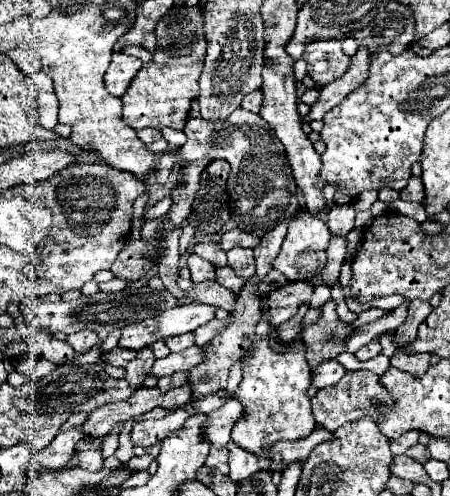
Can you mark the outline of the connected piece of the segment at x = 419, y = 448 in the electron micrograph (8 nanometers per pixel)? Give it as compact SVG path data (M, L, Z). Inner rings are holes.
M420 443L412 445L410 449L406 449L406 455L412 457L412 459L416 459L416 461L422 463L422 465L430 459L430 457L428 457L428 447L426 447L426 445L420 445Z

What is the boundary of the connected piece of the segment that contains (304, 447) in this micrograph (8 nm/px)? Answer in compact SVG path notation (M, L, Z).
M314 429L312 435L300 439L300 441L280 441L272 445L268 457L270 457L270 471L284 471L292 461L306 461L310 451L322 443L330 441L332 433L326 429Z

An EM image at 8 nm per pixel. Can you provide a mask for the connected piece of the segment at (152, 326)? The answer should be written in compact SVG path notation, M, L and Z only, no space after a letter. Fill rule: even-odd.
M176 305L174 309L168 309L156 317L148 317L140 323L130 323L122 329L122 337L118 341L118 347L124 349L142 349L146 345L152 345L158 339L182 335L196 331L200 325L214 319L216 307L212 305Z

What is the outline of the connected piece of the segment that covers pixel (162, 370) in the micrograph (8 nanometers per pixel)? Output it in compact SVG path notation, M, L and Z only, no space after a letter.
M194 345L194 347L188 347L188 349L180 351L180 353L170 353L164 359L156 359L156 363L154 363L154 367L150 369L148 375L154 375L156 379L160 379L160 377L172 375L176 371L184 371L186 373L188 369L198 365L202 359L204 359L202 347Z

